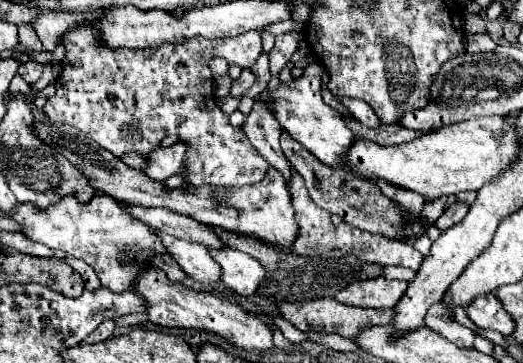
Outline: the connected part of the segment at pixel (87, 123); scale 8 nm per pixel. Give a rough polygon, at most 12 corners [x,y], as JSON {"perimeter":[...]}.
{"perimeter":[[257,31],[153,49],[63,35],[43,111],[121,157],[169,135],[186,185],[269,163],[215,101],[209,61],[251,67]]}

